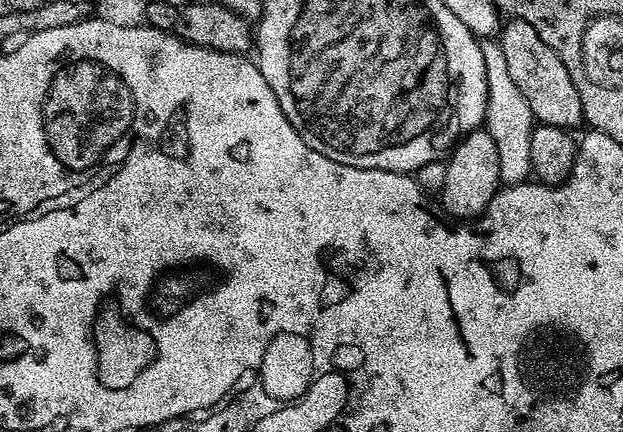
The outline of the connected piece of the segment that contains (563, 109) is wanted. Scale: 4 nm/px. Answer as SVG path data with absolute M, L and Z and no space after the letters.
M506 19L499 29L499 43L512 81L526 98L533 119L570 130L582 127L585 111L579 90L575 90L575 82L571 82L571 74L567 74L567 66L563 66L559 54L555 54L555 50L551 50L551 46L547 46L539 34L535 34L535 26L526 20Z

